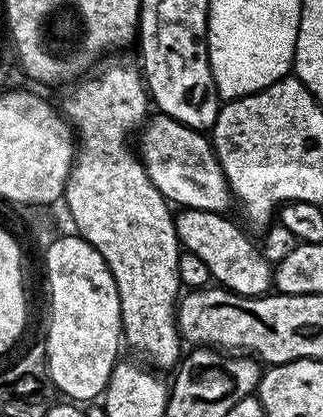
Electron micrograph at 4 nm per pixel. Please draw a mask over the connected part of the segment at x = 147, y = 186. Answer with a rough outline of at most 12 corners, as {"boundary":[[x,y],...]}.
{"boundary":[[136,65],[61,103],[78,140],[65,201],[113,274],[126,347],[181,359],[169,202],[133,137]]}

